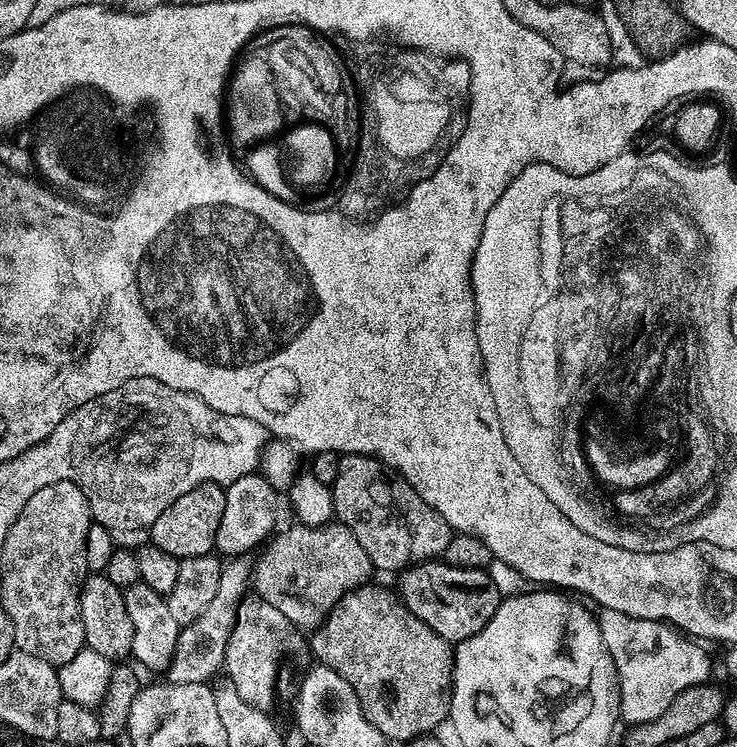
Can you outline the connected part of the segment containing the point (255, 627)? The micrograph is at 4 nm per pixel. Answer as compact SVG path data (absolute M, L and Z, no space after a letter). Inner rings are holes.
M245 594L240 599L240 604L236 608L236 621L233 629L230 630L229 642L225 648L224 665L222 667L223 675L227 683L234 686L234 690L238 690L238 694L242 694L242 698L246 698L246 702L250 702L250 706L255 708L271 709L272 703L278 700L278 679L276 675L280 672L280 655L288 648L288 639L294 633L294 625L288 621L286 614L281 614L279 610L274 610L274 606L270 606L270 602L266 602L262 597L255 594Z

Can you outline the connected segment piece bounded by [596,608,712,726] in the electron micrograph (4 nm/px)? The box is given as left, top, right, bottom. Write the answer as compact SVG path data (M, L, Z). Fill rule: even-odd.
M600 608L596 614L599 632L603 644L614 660L615 670L619 676L620 717L627 725L645 724L664 714L674 702L674 698L692 685L707 683L710 679L712 664L707 652L699 641L680 632L665 621L638 619L618 610Z

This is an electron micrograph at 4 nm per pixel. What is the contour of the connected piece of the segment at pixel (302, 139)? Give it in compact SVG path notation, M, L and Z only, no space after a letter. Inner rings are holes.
M292 118L290 120L290 126L284 126L282 132L278 132L276 138L272 140L266 140L262 144L256 144L256 146L244 146L244 154L242 154L242 161L240 165L236 166L235 171L242 174L246 178L246 182L251 184L252 188L261 187L266 194L274 194L281 198L296 198L292 196L346 196L348 195L352 188L358 188L362 182L362 173L360 171L360 153L362 151L362 128L360 130L354 130L354 132L334 132L328 128L326 122L322 120L316 120L316 118Z

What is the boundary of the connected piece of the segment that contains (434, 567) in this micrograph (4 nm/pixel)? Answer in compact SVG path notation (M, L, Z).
M440 558L408 565L399 573L398 579L398 595L410 614L426 622L426 626L430 626L434 634L453 646L478 634L478 630L482 630L482 626L486 626L486 622L494 618L494 610L498 610L502 599L498 586L490 582L485 569L463 568Z

